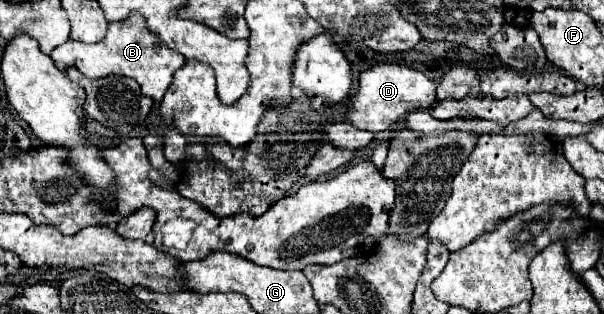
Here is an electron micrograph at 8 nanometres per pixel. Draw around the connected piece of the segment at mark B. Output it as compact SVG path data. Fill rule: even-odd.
M126 20L126 22L110 22L108 24L108 34L102 42L96 44L86 44L78 40L68 40L62 46L58 46L52 54L52 60L62 66L76 66L84 76L88 78L104 78L110 74L120 74L120 76L130 76L138 80L142 86L142 94L150 96L152 100L160 102L168 86L172 84L172 76L178 68L184 66L186 58L168 46L160 44L160 40L146 30L146 24L140 20Z

